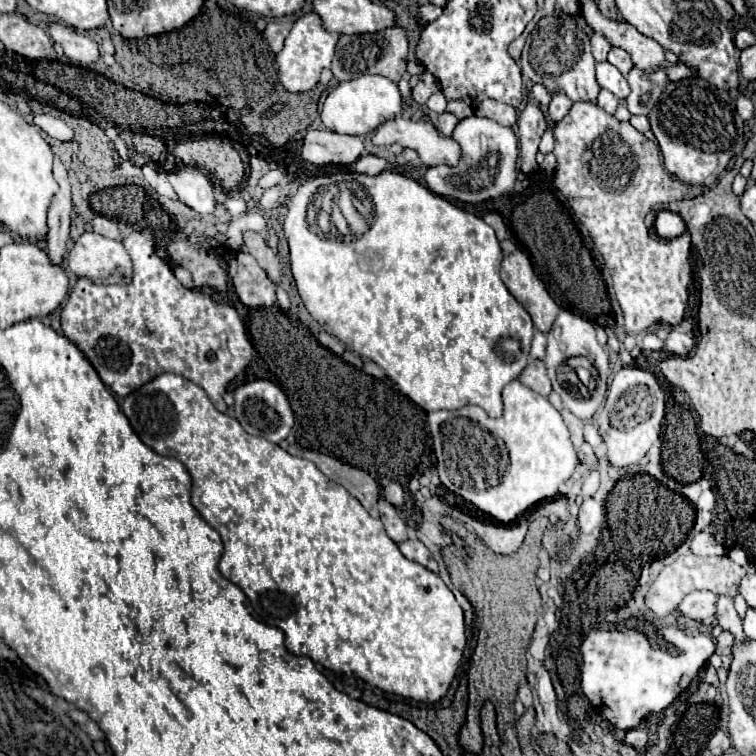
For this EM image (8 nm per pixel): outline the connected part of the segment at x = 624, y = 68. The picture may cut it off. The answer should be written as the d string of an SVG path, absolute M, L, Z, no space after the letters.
M611 48L607 60L609 60L609 62L611 62L623 76L627 76L629 70L633 68L633 62L631 62L629 54L627 54L625 50L621 50L621 48Z

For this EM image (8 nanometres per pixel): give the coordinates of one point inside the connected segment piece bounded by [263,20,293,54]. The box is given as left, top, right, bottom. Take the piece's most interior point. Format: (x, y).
(276, 32)

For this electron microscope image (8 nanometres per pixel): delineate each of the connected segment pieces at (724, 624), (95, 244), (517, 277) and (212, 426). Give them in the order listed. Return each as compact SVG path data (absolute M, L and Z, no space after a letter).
M719 596L717 598L717 604L715 604L715 616L717 616L717 622L723 630L729 630L733 632L735 636L741 638L743 634L743 628L741 628L741 620L735 612L735 606L733 606L733 598L731 596Z
M87 230L71 248L67 266L73 274L87 276L97 284L129 284L133 280L133 268L131 268L131 258L123 244L119 240L105 238L101 234L95 234L93 230Z
M517 248L513 254L507 254L503 258L501 280L531 314L535 328L547 334L559 314L559 306L551 298L543 281L537 278L526 251Z
M159 374L151 382L143 384L139 390L131 392L123 400L121 408L123 408L125 416L129 418L133 430L137 432L137 436L143 440L143 444L147 444L157 454L173 456L173 458L177 458L177 460L181 460L185 464L185 468L189 470L189 474L193 478L191 504L203 516L203 520L219 532L219 536L223 540L223 546L225 546L223 556L219 560L219 572L229 582L233 582L235 586L239 586L245 592L245 596L249 598L255 614L265 624L283 630L285 648L291 654L309 656L313 662L321 664L327 670L351 672L351 674L355 674L357 678L365 680L371 686L377 686L377 688L381 688L385 692L391 692L391 694L397 694L397 696L403 696L403 698L411 698L411 700L417 700L417 702L433 704L433 702L441 700L447 694L449 684L455 678L459 660L463 656L463 648L465 648L463 610L461 610L459 602L455 600L453 592L443 584L443 580L435 572L427 570L425 566L407 560L399 552L397 544L385 534L385 528L383 528L381 520L371 518L367 514L367 510L351 494L347 494L347 490L343 486L333 484L311 460L291 456L289 452L285 452L277 444L267 442L261 436L249 436L235 418L215 410L215 406L211 404L211 400L203 392L203 388L199 388L191 380L185 380L185 378L177 376L177 374Z

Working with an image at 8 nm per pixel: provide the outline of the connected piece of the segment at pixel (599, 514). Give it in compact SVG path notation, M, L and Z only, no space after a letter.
M587 498L579 508L579 526L583 532L593 532L603 518L603 508L595 498Z

